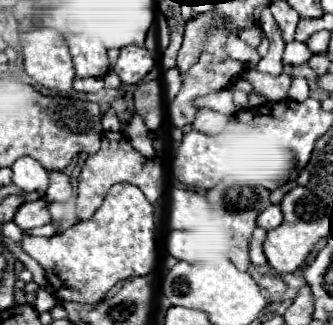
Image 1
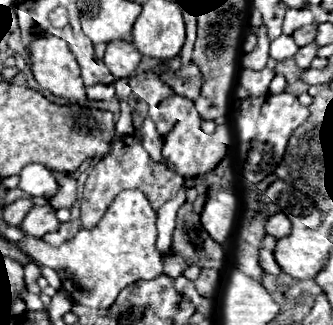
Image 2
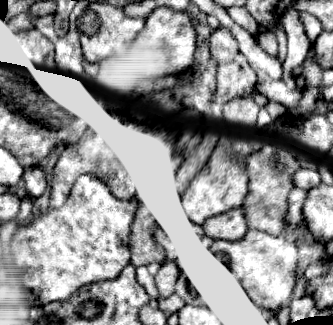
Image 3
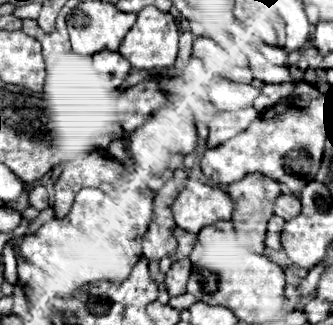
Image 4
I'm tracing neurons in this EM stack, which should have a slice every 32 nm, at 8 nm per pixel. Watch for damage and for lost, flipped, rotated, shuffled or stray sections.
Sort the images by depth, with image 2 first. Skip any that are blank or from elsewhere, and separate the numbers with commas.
2, 1, 3, 4

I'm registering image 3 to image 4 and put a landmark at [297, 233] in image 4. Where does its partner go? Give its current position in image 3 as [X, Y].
[318, 201]

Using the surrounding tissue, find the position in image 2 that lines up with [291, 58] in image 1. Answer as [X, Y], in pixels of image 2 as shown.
[276, 52]

